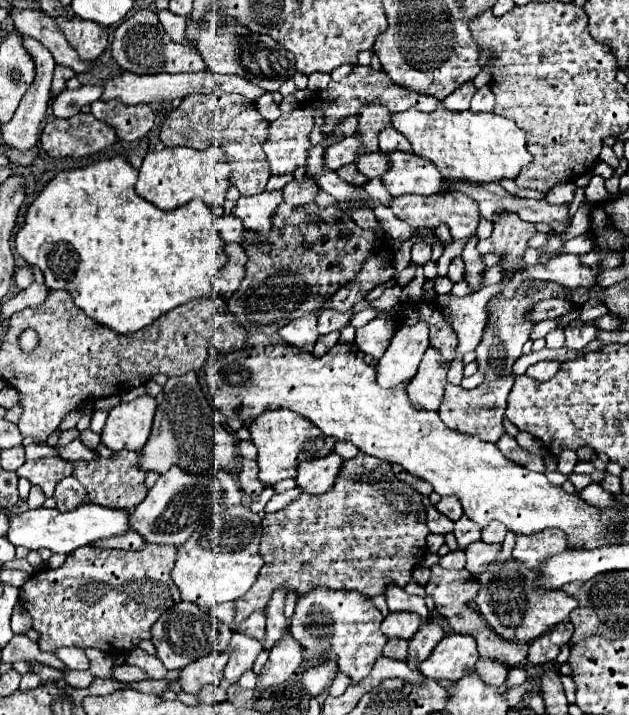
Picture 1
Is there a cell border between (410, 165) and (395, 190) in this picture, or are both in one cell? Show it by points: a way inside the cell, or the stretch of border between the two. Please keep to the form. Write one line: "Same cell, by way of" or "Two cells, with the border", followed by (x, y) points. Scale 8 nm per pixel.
Same cell, by way of (396, 185)

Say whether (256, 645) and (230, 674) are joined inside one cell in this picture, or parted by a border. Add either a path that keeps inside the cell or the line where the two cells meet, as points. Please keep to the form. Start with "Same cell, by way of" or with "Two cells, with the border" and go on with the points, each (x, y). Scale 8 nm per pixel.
Same cell, by way of (243, 662)

